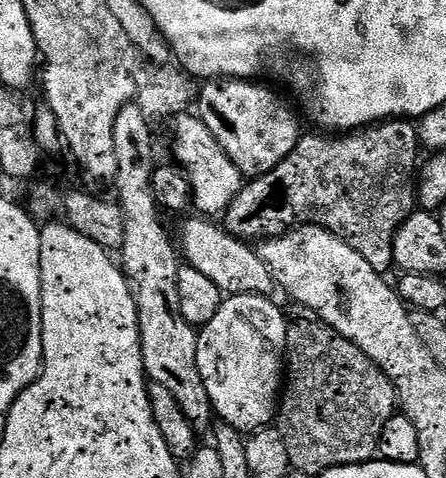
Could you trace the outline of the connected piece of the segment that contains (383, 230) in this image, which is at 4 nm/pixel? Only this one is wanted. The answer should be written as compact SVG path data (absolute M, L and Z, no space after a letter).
M387 120L341 136L313 133L299 137L296 148L272 172L243 185L224 212L224 229L233 238L254 244L289 234L295 227L319 226L356 248L374 270L386 272L394 266L396 232L416 210L416 167L420 162L417 125L410 120Z

